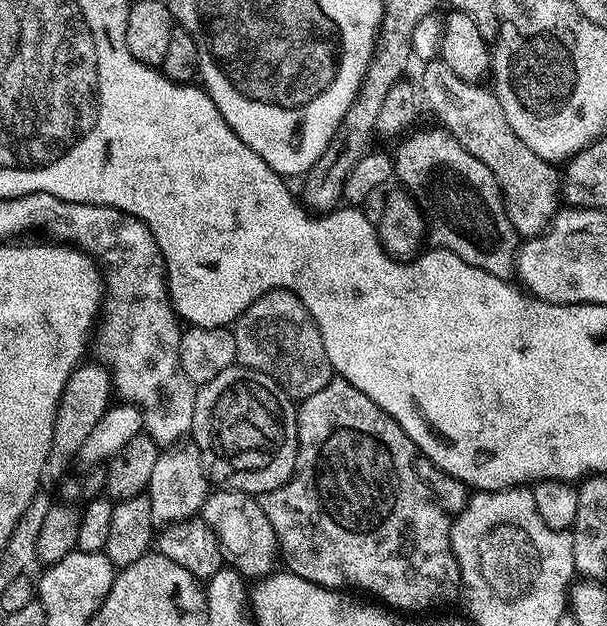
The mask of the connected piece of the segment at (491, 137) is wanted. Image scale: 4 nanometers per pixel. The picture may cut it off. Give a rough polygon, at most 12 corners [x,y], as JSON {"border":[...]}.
{"border":[[437,58],[420,91],[492,174],[519,237],[541,236],[564,184],[498,97]]}

